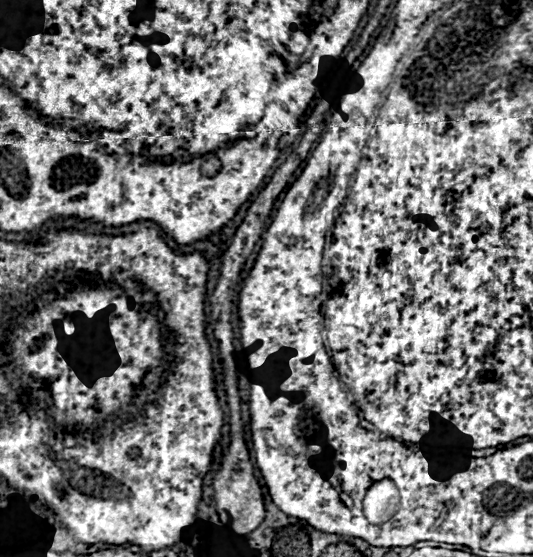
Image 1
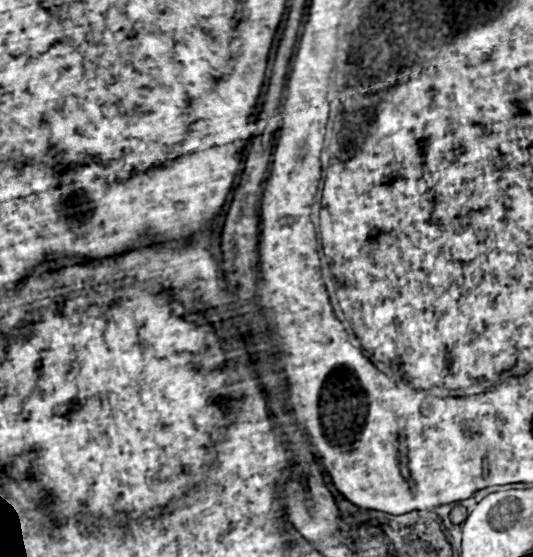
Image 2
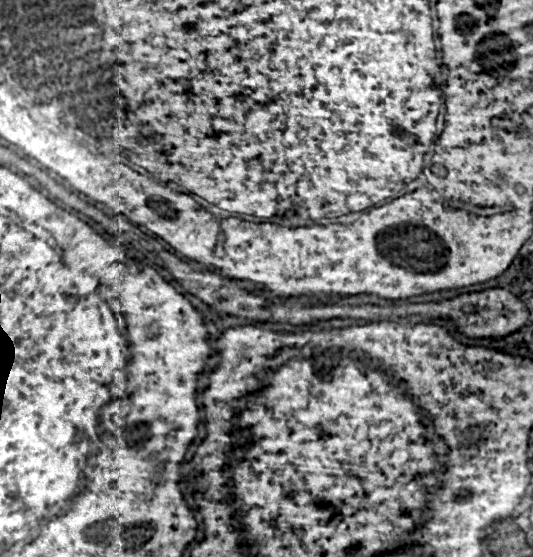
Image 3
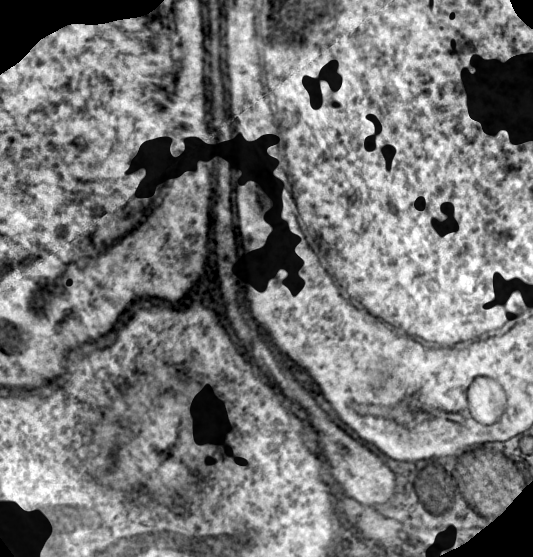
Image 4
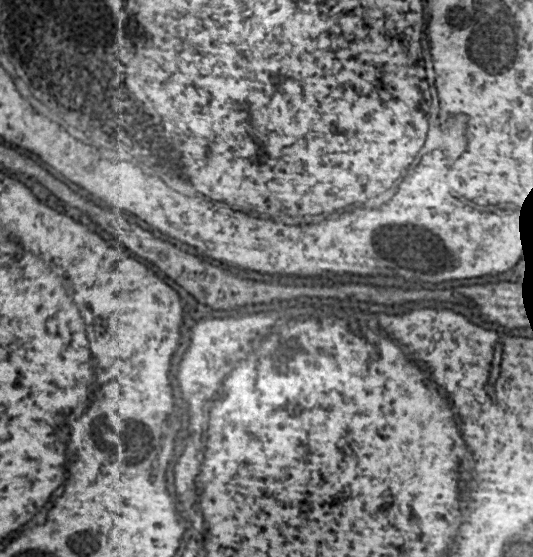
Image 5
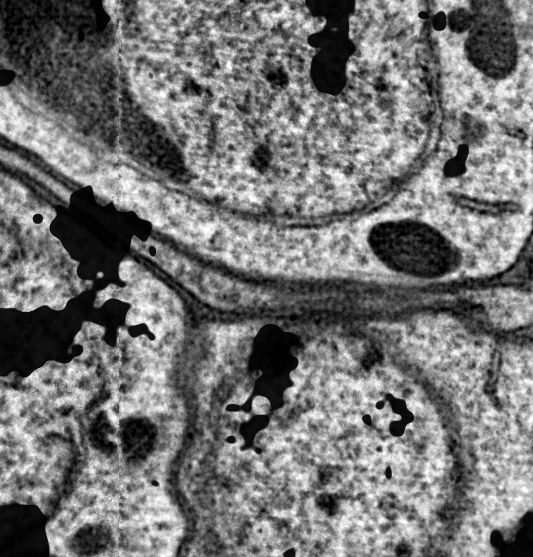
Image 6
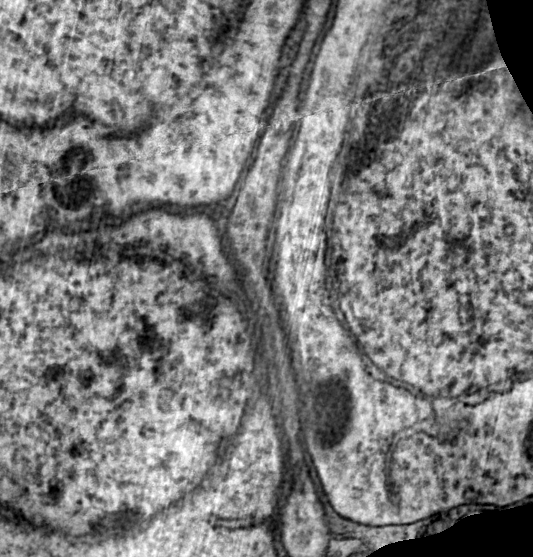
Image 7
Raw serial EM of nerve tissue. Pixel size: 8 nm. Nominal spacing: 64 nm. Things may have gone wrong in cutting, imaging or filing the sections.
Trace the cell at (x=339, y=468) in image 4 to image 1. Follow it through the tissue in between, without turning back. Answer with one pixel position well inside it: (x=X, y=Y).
(x=238, y=499)

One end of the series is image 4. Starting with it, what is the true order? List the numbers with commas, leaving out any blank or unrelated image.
4, 1, 3, 2, 6, 5, 7

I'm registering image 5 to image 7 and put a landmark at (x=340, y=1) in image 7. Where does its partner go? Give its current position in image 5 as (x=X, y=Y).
(x=15, y=140)

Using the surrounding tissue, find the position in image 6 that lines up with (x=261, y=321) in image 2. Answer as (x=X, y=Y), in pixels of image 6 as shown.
(x=305, y=297)

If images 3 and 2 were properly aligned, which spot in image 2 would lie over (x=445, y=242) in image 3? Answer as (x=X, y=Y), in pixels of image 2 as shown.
(x=358, y=436)

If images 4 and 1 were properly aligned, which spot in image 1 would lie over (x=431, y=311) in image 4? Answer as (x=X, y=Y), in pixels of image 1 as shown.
(x=385, y=397)

